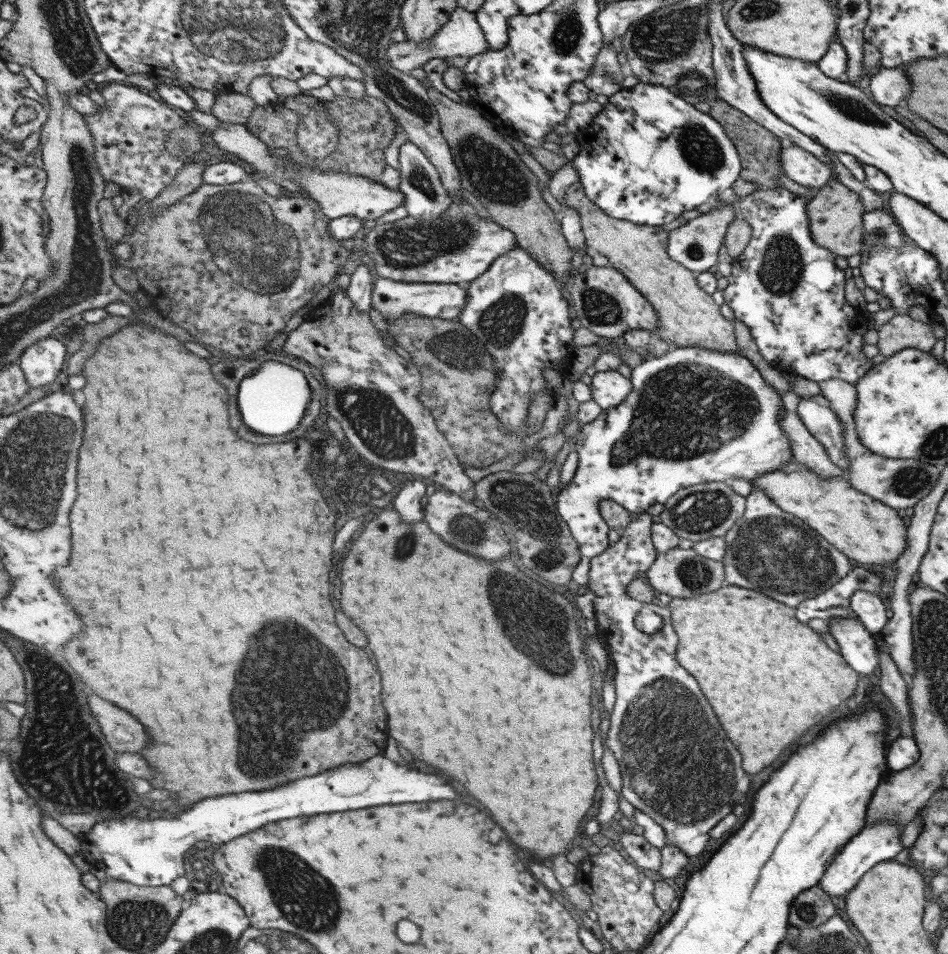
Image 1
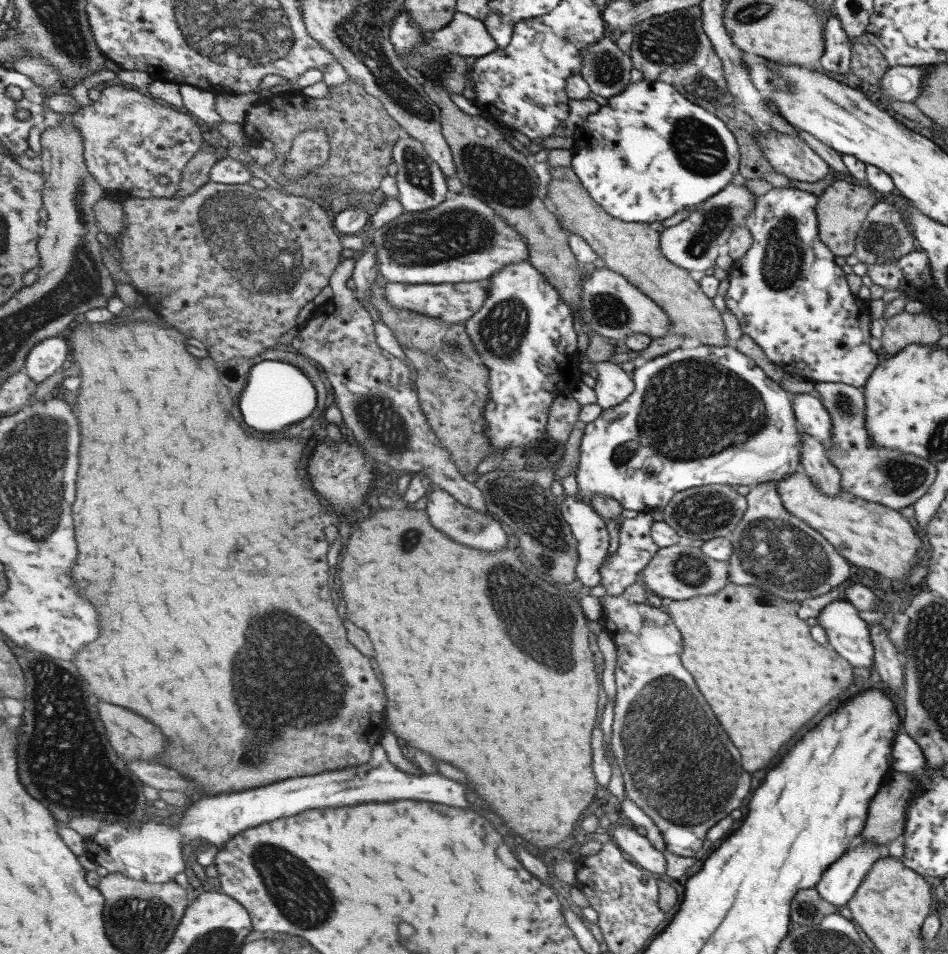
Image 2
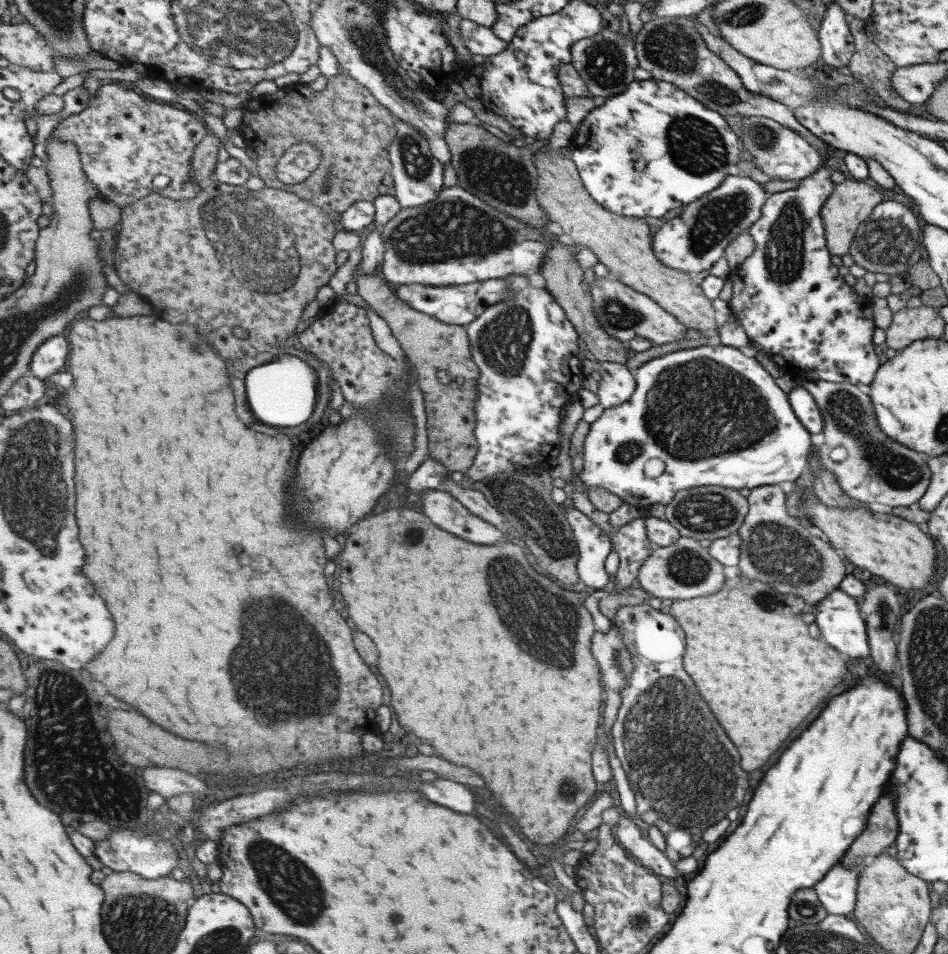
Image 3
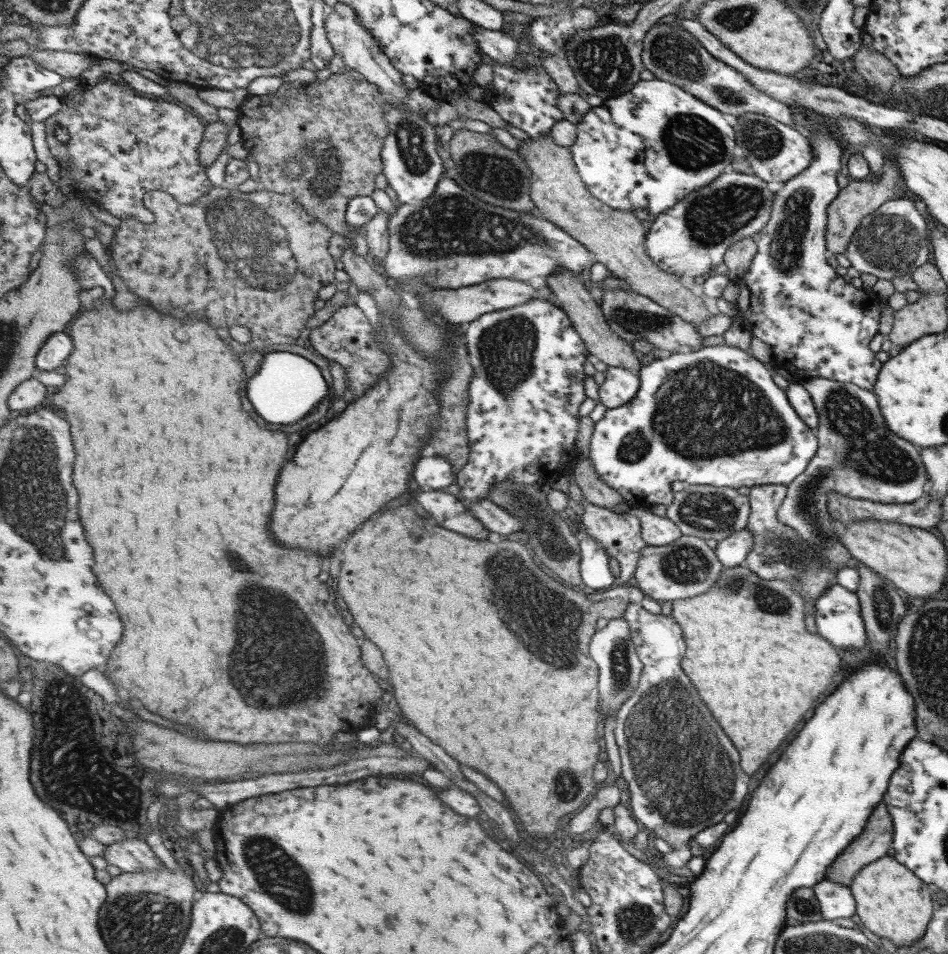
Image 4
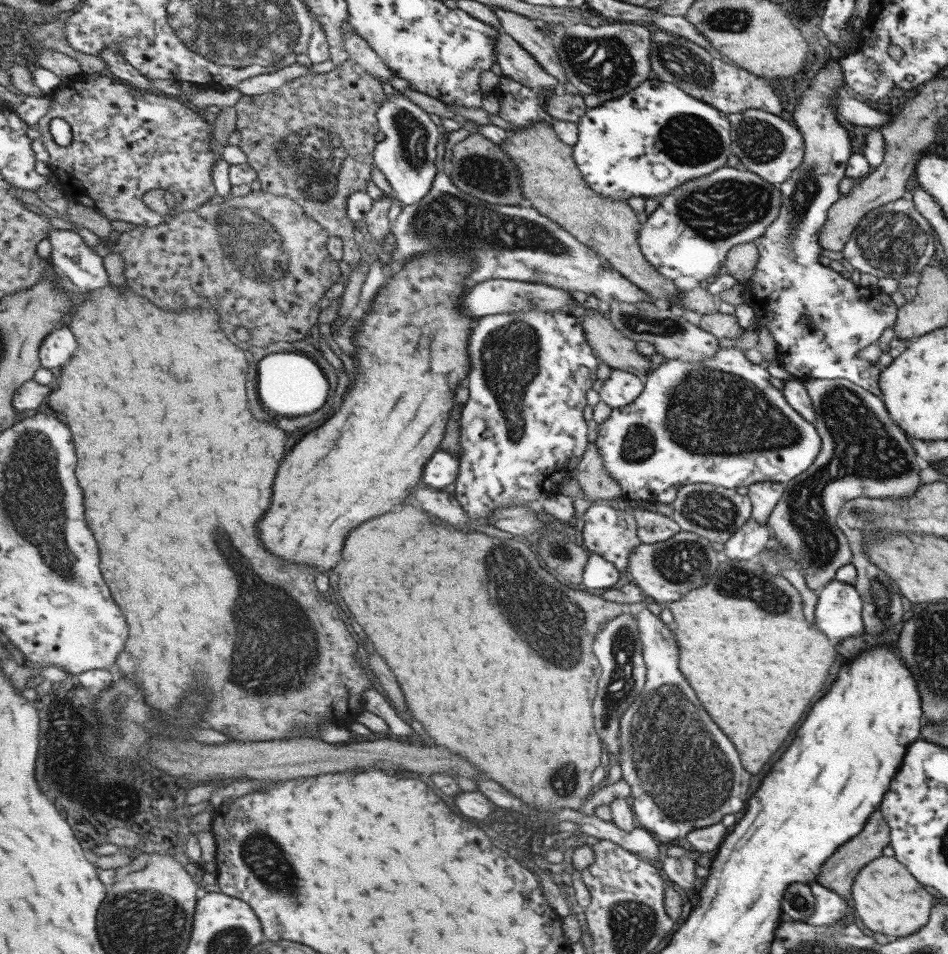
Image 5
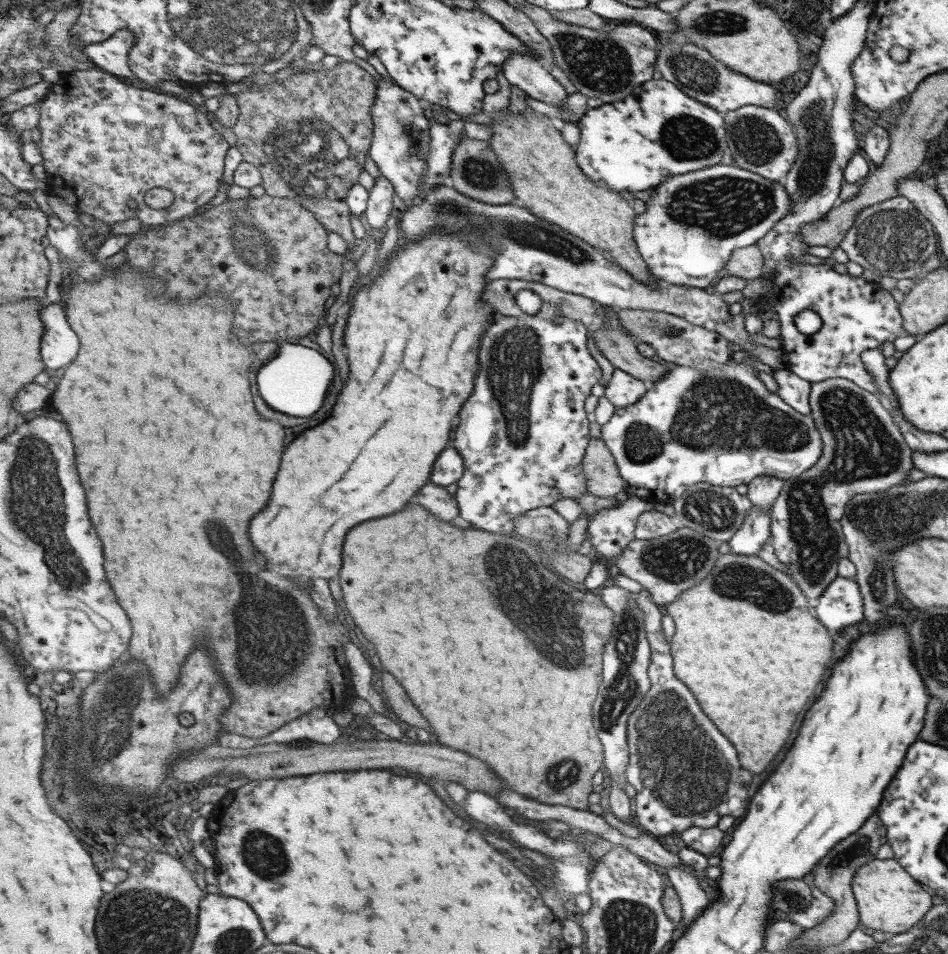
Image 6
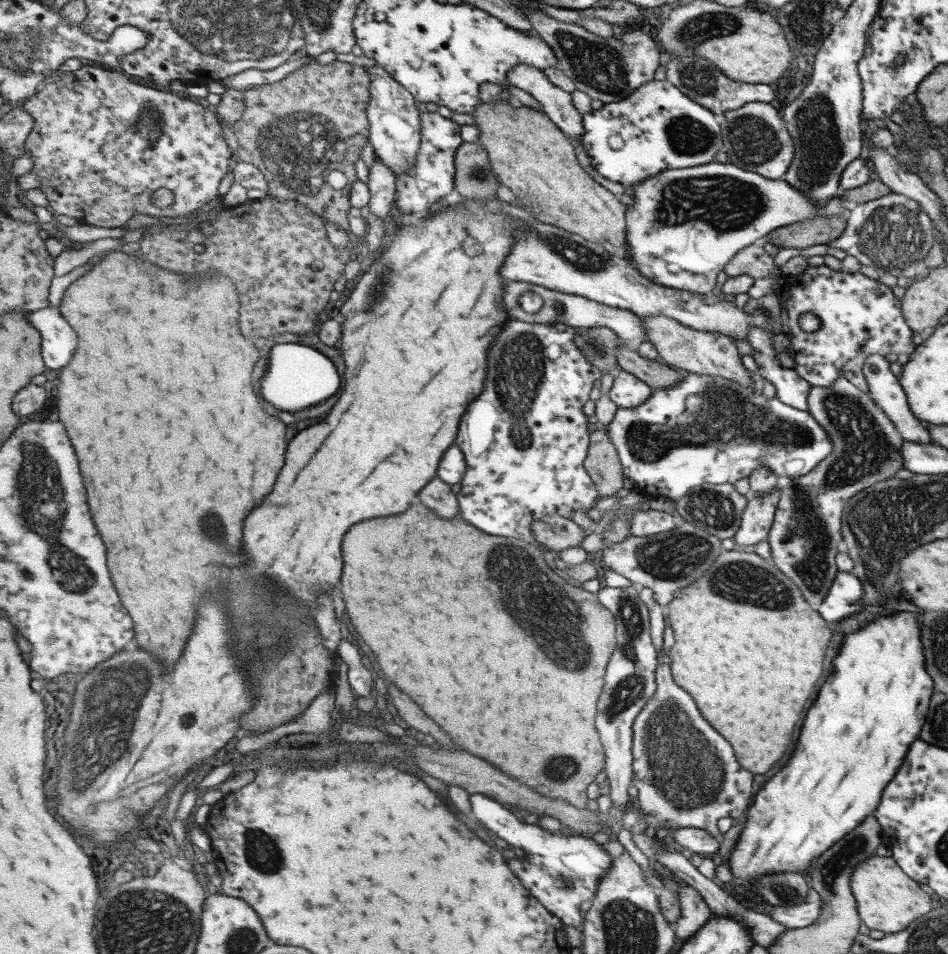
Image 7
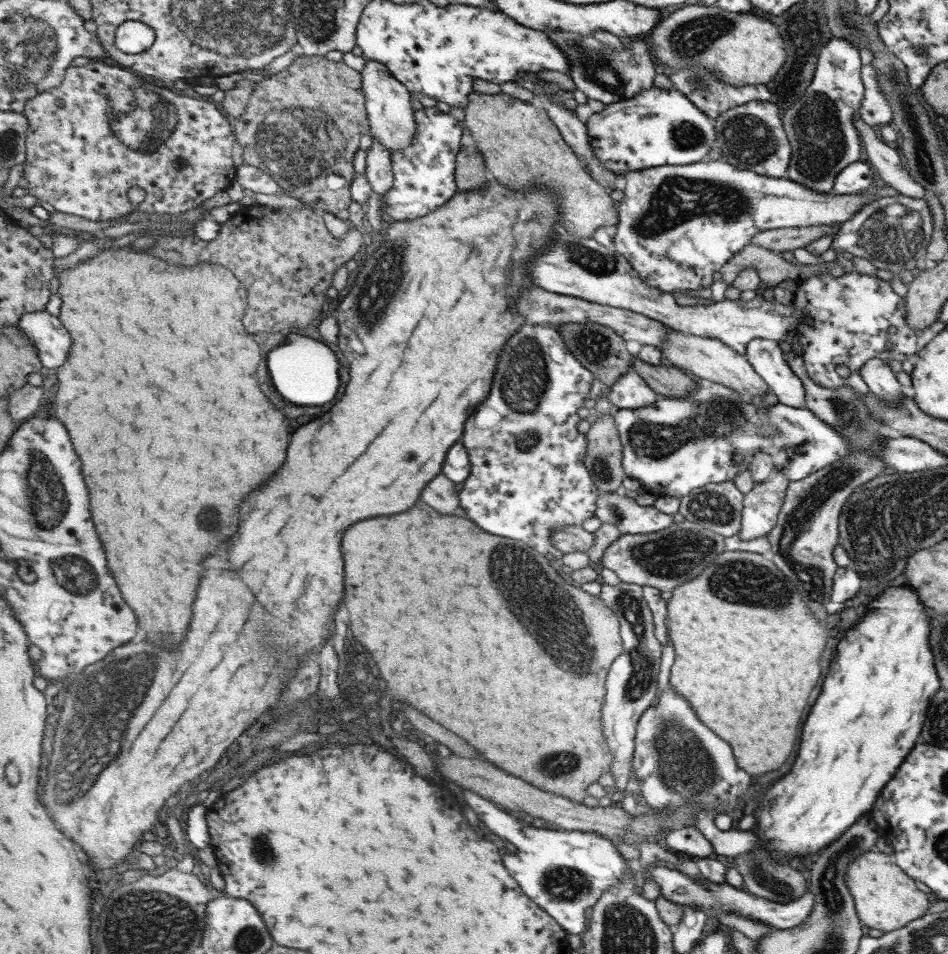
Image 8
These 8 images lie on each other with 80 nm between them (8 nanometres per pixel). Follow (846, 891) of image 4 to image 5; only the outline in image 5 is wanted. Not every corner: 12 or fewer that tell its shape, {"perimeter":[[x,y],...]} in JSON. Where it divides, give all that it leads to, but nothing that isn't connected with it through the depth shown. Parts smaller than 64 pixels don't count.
{"perimeter":[[816,882],[808,885],[815,904],[805,924],[841,920],[845,901]]}

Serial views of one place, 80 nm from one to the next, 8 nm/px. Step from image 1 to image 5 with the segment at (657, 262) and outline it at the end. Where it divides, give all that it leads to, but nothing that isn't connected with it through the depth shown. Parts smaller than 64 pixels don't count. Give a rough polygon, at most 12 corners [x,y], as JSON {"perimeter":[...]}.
{"perimeter":[[551,124],[502,149],[528,205],[669,308],[626,202],[595,192]]}

